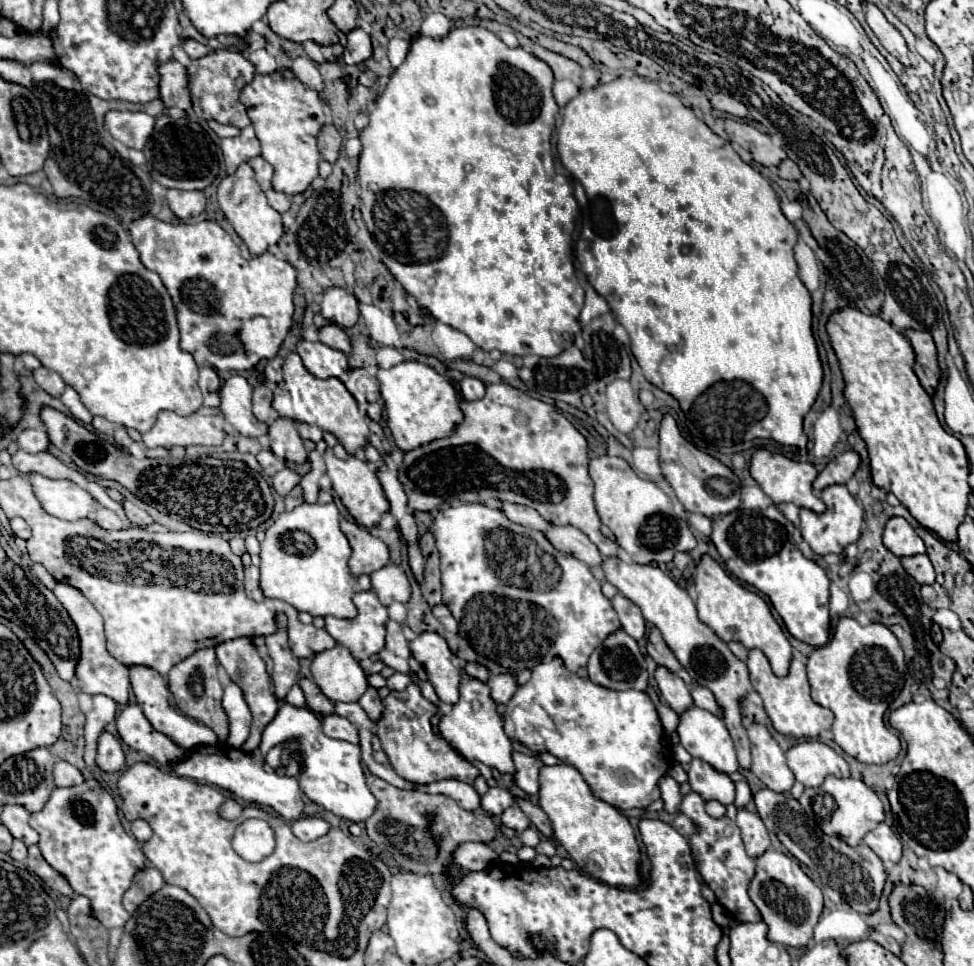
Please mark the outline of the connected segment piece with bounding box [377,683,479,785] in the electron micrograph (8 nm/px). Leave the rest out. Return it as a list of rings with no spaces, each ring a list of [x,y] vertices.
[[[409,683],[403,691],[391,691],[385,699],[385,713],[377,723],[377,737],[381,739],[383,751],[389,757],[395,773],[407,781],[415,783],[433,783],[441,779],[457,779],[473,785],[479,771],[465,759],[461,759],[451,745],[439,735],[431,733],[429,719],[437,713],[437,707],[429,703],[417,683]]]

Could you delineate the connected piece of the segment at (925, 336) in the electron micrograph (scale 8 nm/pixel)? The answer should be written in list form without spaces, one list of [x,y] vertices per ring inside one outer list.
[[[907,329],[903,331],[903,335],[909,339],[913,351],[915,351],[915,375],[919,377],[923,389],[933,395],[935,387],[941,379],[941,367],[937,363],[937,349],[935,343],[931,339],[929,333],[925,331],[915,331],[915,329]]]

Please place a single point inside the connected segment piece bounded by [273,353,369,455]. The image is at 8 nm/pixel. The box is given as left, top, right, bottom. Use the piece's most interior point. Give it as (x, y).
(326, 403)

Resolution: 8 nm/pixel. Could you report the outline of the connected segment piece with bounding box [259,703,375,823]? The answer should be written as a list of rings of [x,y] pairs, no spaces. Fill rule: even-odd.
[[[281,703],[275,719],[263,731],[259,753],[265,757],[277,743],[289,743],[289,741],[299,743],[299,747],[307,755],[307,769],[299,777],[299,787],[313,803],[353,823],[363,823],[373,815],[375,797],[365,785],[359,745],[339,739],[329,739],[327,735],[323,735],[321,721],[313,715],[313,711],[309,711],[307,707],[299,709],[289,703]]]

